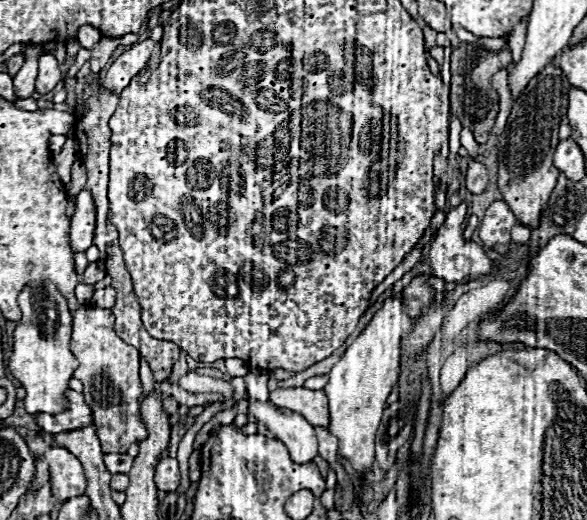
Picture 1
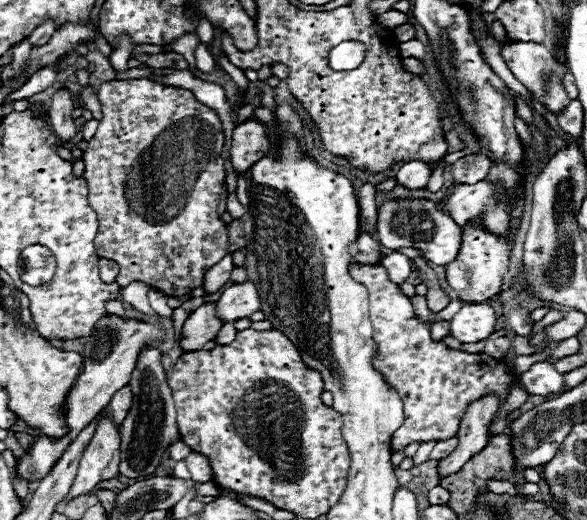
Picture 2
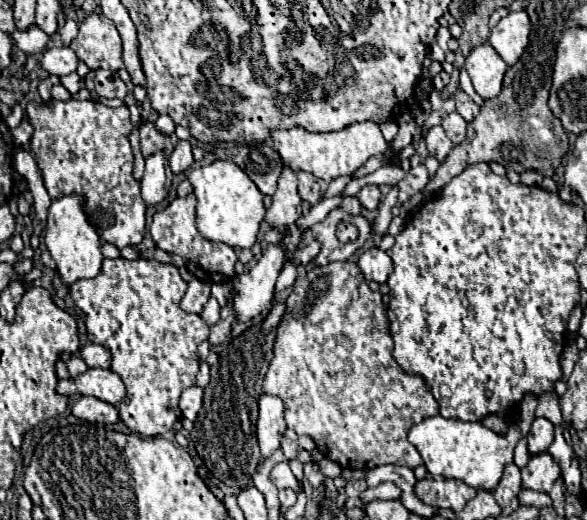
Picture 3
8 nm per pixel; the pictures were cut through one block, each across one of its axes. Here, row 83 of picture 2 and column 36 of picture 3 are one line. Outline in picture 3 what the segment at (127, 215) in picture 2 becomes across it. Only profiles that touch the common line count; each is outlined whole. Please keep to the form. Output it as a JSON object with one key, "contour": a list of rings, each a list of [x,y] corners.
{"contour":[[[70,98],[66,102],[52,100],[50,106],[30,102],[26,112],[34,126],[28,148],[36,154],[50,198],[56,200],[80,192],[86,198],[84,210],[88,212],[88,220],[104,242],[120,250],[140,244],[146,232],[146,204],[140,198],[140,184],[132,178],[134,154],[128,142],[128,134],[132,132],[130,110],[124,104],[110,108],[94,100]]]}

